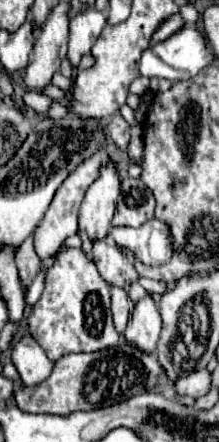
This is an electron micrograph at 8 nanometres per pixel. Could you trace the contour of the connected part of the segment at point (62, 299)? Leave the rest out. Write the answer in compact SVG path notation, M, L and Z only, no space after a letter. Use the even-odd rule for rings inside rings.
M68 248L56 256L54 266L46 272L46 288L32 306L28 326L52 362L72 352L98 352L120 344L110 314L110 286L102 282L94 262L80 248Z

